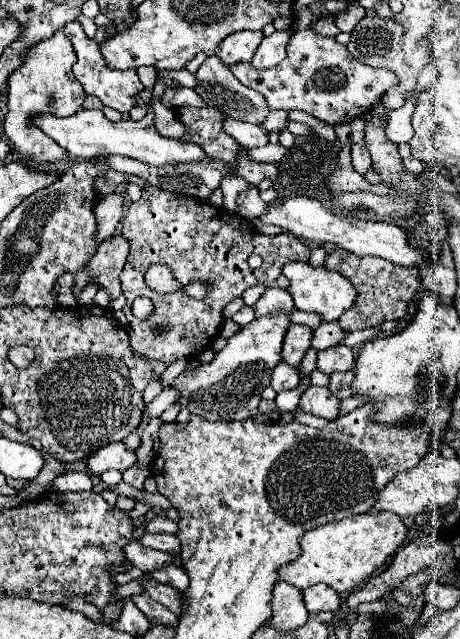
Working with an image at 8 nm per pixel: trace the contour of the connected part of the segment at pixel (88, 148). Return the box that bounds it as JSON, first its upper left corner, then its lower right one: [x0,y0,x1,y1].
[34,109,210,166]

